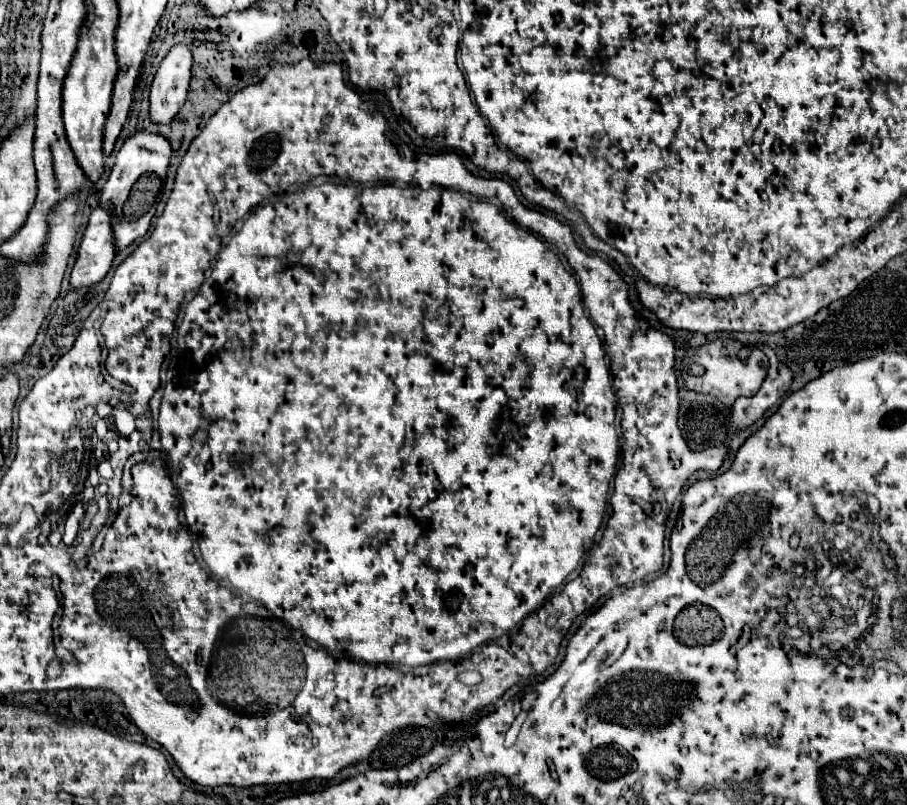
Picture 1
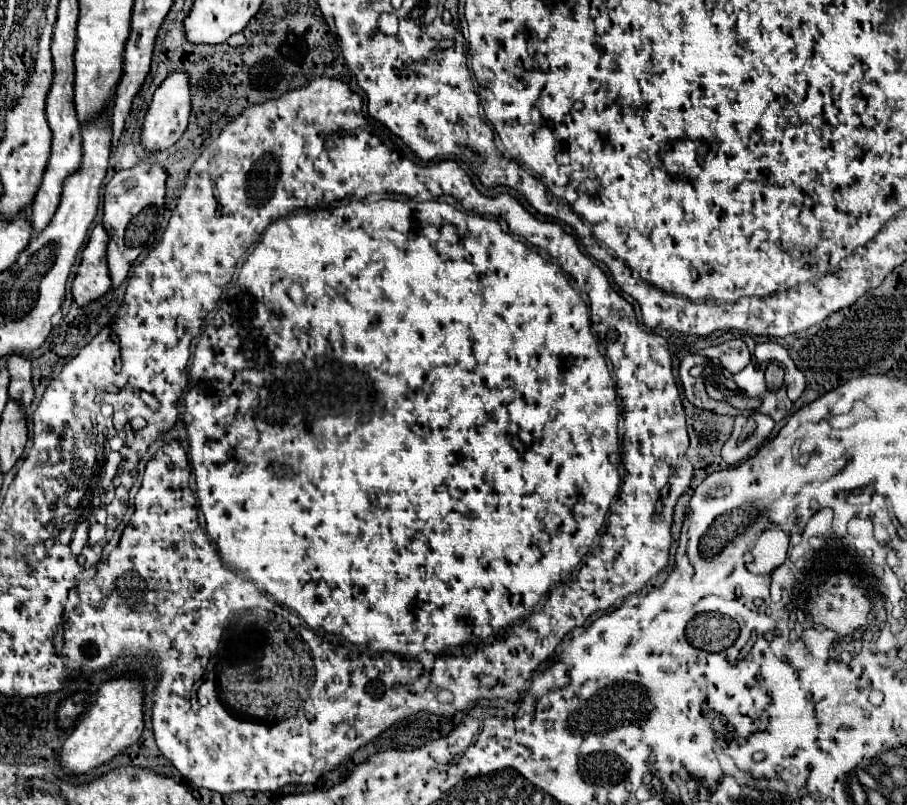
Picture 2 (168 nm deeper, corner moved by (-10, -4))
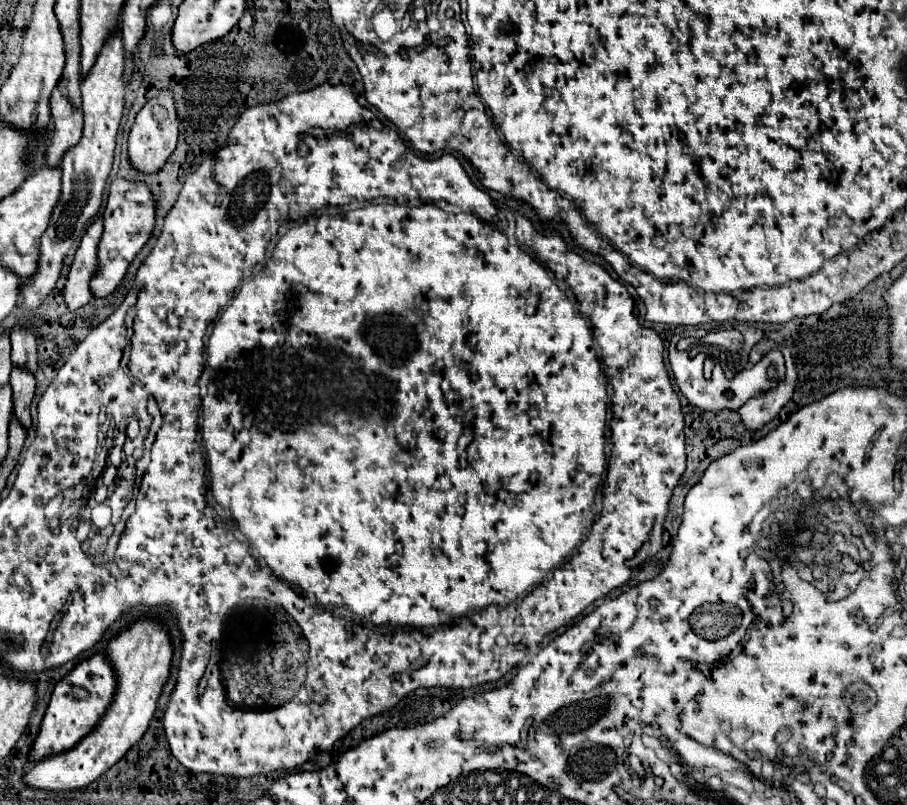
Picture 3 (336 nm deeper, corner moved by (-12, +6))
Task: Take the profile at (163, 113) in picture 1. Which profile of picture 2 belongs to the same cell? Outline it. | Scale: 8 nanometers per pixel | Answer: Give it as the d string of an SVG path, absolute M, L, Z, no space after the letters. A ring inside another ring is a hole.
M171 72L161 86L157 88L157 92L153 94L153 102L147 110L145 122L143 122L143 134L141 134L141 144L147 150L165 150L169 146L173 146L181 134L187 128L191 116L191 92L189 92L189 76L187 72Z

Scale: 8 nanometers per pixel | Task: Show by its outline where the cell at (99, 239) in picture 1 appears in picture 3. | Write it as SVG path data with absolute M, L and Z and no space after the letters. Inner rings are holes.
M97 218L87 228L75 252L75 258L73 258L65 288L63 288L63 298L71 312L75 312L77 308L93 300L93 294L89 290L89 280L97 272L97 244L99 244L101 234L103 234L103 220Z

